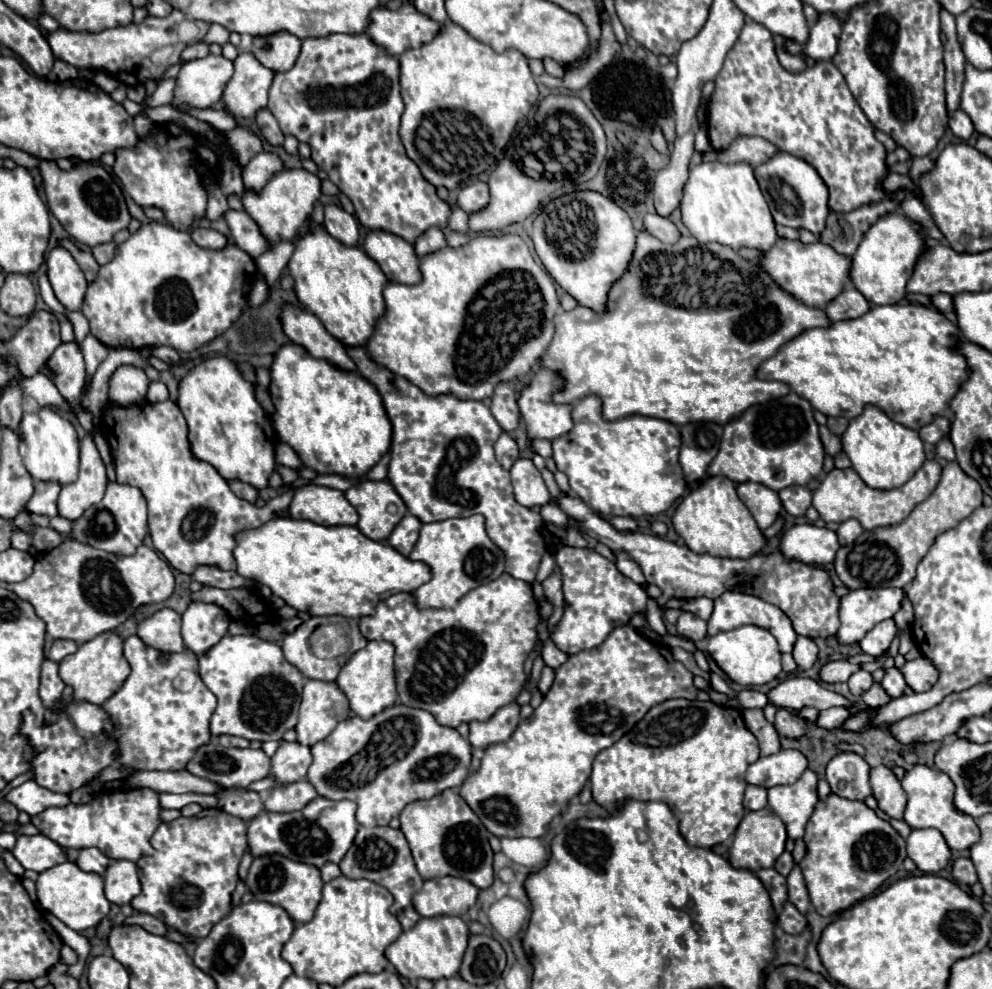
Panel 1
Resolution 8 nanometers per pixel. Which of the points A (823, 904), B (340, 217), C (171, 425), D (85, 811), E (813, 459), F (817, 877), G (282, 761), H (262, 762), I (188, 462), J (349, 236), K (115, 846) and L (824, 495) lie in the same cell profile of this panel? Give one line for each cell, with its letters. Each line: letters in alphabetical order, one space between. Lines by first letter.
A F
B J
C I
D K
E
G
H
L

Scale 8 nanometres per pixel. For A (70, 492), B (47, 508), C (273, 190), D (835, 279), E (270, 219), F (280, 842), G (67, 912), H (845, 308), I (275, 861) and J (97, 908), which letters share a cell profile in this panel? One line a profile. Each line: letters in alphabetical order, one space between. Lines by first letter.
A
B
C E
D
F
G J
H
I

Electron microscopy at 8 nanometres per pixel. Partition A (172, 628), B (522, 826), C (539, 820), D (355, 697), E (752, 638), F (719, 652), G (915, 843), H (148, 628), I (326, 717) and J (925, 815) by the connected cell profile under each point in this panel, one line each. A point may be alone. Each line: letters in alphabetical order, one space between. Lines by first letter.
A H
B C
D
E F
G
I
J

